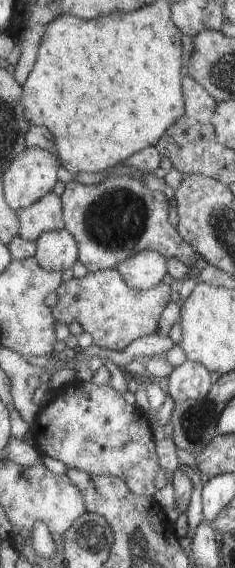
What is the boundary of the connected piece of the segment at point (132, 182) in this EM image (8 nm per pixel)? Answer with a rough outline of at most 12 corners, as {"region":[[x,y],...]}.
{"region":[[142,173],[66,183],[65,228],[88,272],[150,249],[201,258]]}

